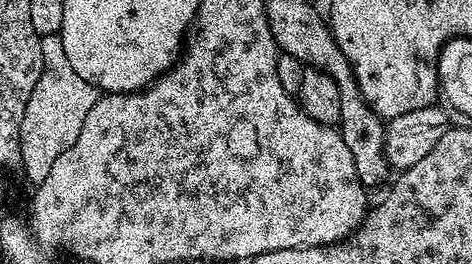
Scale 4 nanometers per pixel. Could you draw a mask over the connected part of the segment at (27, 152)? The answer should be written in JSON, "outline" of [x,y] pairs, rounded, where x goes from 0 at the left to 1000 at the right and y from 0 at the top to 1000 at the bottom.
{"outline":[[[127,129],[91,136],[85,159],[85,299],[61,360],[59,402],[53,405],[51,447],[44,451],[44,640],[72,705],[102,674],[112,617],[161,538],[186,420],[212,360],[197,318],[172,295],[153,258],[144,212],[136,201]]]}

